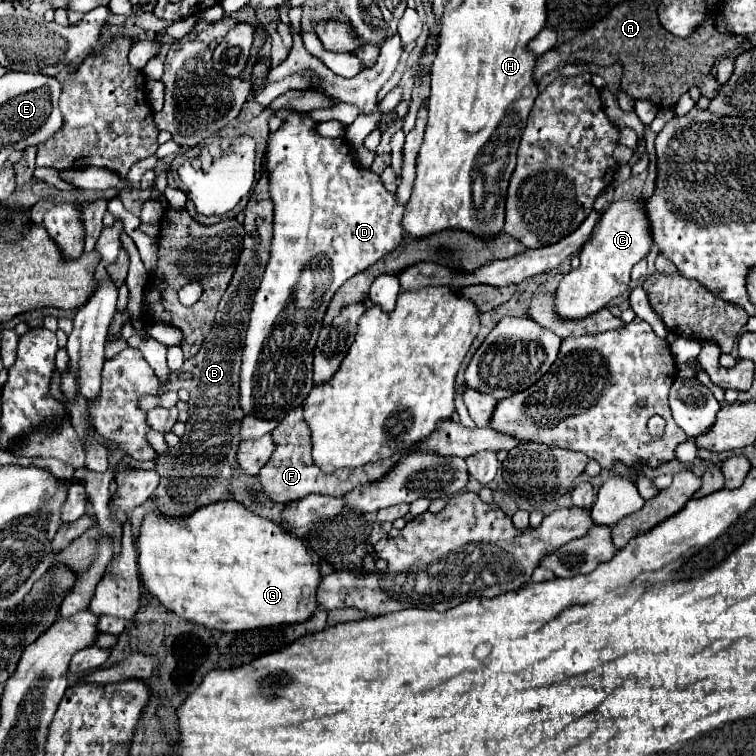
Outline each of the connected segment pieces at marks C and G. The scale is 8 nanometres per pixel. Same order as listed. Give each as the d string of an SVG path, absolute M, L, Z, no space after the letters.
M626 193L618 197L594 227L592 239L580 251L580 267L560 281L554 293L554 309L564 321L578 321L604 309L612 299L620 297L630 283L632 267L644 259L652 247L650 227L642 209L642 193Z
M216 501L210 505L202 505L198 509L194 509L194 513L190 515L180 515L180 517L170 517L164 515L160 509L154 509L150 513L146 513L142 527L138 531L136 537L136 551L138 551L138 577L142 587L152 593L168 611L176 613L178 617L190 621L190 623L198 623L202 627L214 629L214 631L248 631L248 629L262 629L262 627L272 627L272 625L282 625L282 623L302 623L306 621L314 611L316 611L316 587L320 583L320 573L318 573L318 565L312 559L310 551L304 547L302 539L296 537L294 533L284 531L278 523L268 521L264 517L254 515L252 511L248 511L244 505L240 505L238 501Z

